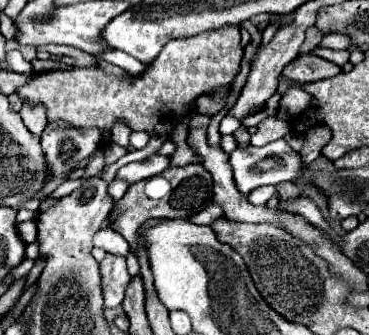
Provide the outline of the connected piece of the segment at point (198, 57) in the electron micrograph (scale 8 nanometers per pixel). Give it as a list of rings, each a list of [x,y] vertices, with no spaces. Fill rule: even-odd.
[[[227,25],[211,33],[169,41],[141,75],[115,77],[105,73],[99,65],[51,69],[35,73],[29,83],[17,89],[17,95],[31,107],[43,105],[49,123],[65,121],[77,129],[97,127],[101,133],[107,133],[121,121],[129,125],[131,131],[145,131],[151,137],[167,137],[195,107],[199,95],[209,95],[233,83],[239,73],[241,57],[243,47],[239,27]]]

